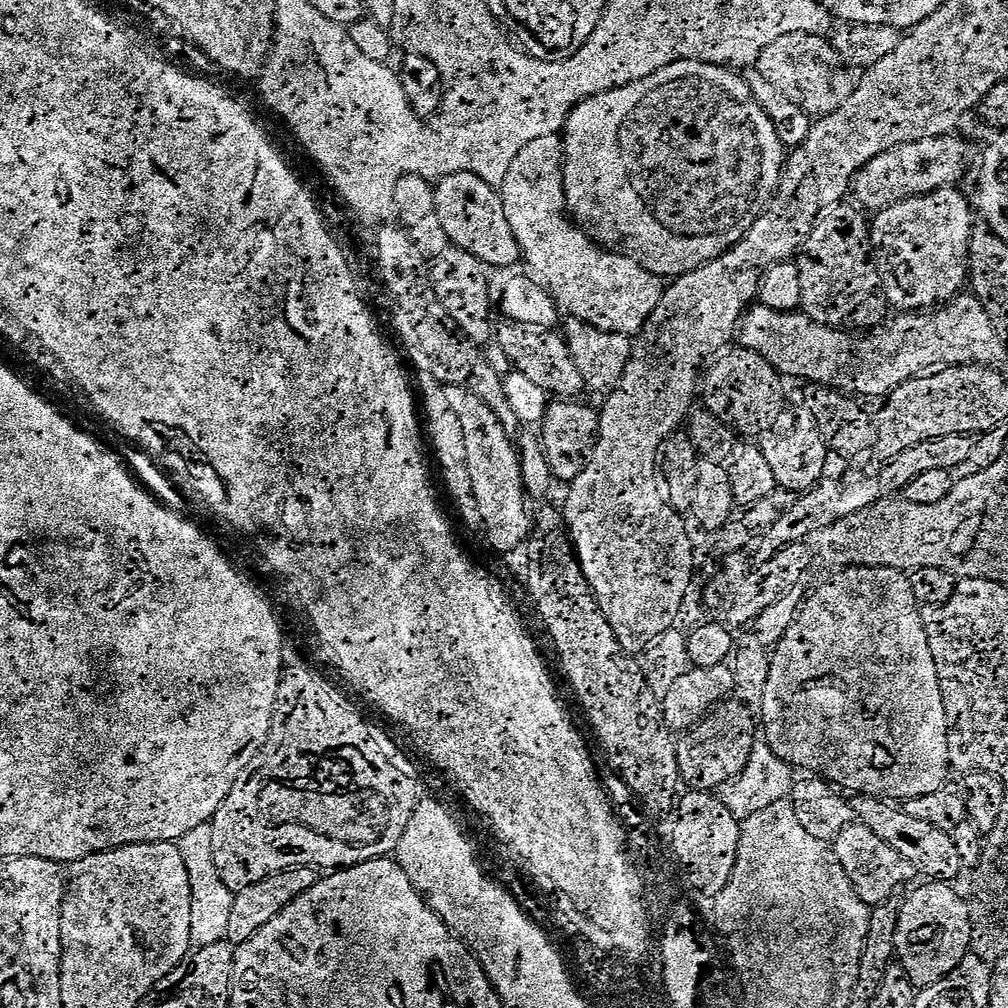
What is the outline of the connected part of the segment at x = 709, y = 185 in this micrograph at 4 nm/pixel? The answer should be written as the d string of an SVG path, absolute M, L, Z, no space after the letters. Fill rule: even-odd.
M679 60L670 66L662 66L662 70L638 82L630 82L621 88L582 101L568 115L568 123L562 133L562 139L565 198L571 219L596 245L612 253L629 256L634 262L640 263L646 271L663 278L684 276L687 272L698 270L704 264L709 264L711 260L718 259L723 252L728 252L739 240L743 240L750 226L758 222L758 218L768 207L768 201L776 195L776 188L780 184L780 173L784 171L786 163L786 147L775 133L774 123L764 113L763 106L752 97L750 86L746 86L743 75L737 74L727 66L707 64L697 60ZM658 116L722 116L722 134L718 136L716 144L698 144L698 140L690 140L690 136L678 136L680 130L674 130L674 126L672 128L664 126L664 122Z

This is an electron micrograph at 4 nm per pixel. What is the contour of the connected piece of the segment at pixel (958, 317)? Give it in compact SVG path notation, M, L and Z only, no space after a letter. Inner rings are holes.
M961 294L935 310L905 312L899 318L901 320L893 319L888 325L857 334L842 328L826 327L798 310L780 312L754 304L740 320L736 338L744 348L756 352L759 357L770 362L772 368L783 377L800 378L806 380L805 383L843 390L857 397L884 398L900 385L901 380L909 379L910 374L923 376L941 366L954 364L988 364L996 356L997 345L993 343L996 340L996 331L990 322L990 314L986 314L982 302L974 295Z

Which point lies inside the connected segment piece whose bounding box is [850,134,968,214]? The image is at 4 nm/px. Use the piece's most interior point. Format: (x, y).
(933, 163)

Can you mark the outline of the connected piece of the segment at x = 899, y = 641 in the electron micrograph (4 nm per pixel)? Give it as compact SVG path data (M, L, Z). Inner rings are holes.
M849 568L835 573L829 584L813 591L805 599L796 621L786 630L774 651L771 653L769 681L766 682L765 697L759 715L762 720L762 736L766 743L793 769L805 768L805 773L819 774L823 779L847 790L852 794L864 793L867 796L887 798L892 802L913 800L949 783L950 750L948 749L948 723L946 706L942 698L942 686L938 682L938 666L934 666L934 654L930 654L930 642L926 638L921 605L910 590L908 576L894 568Z

